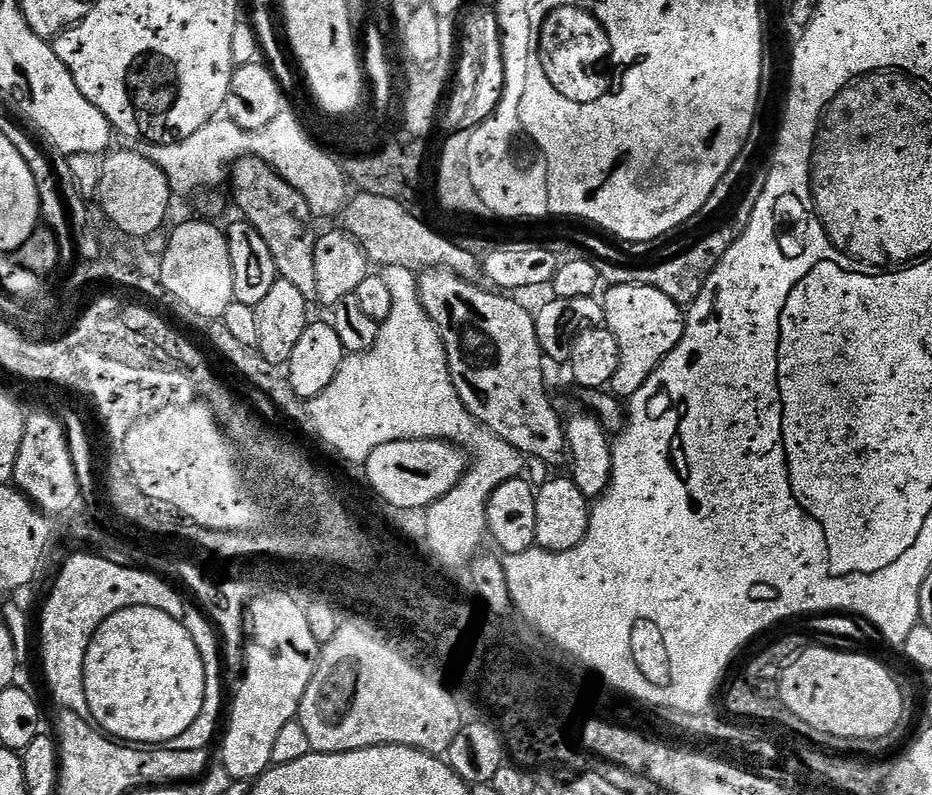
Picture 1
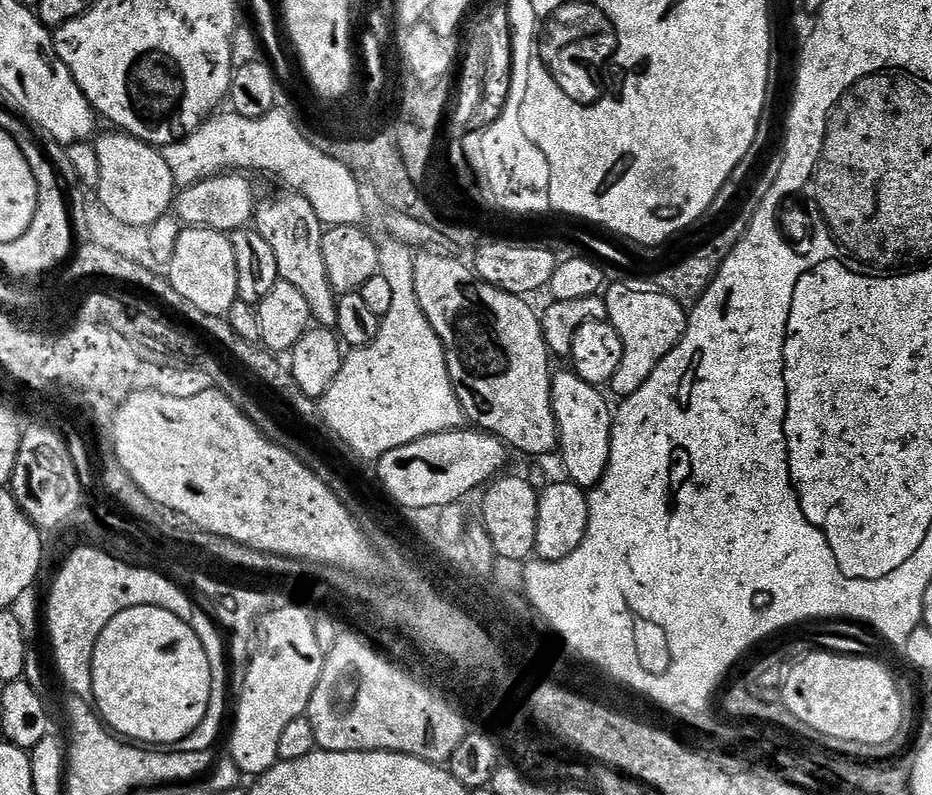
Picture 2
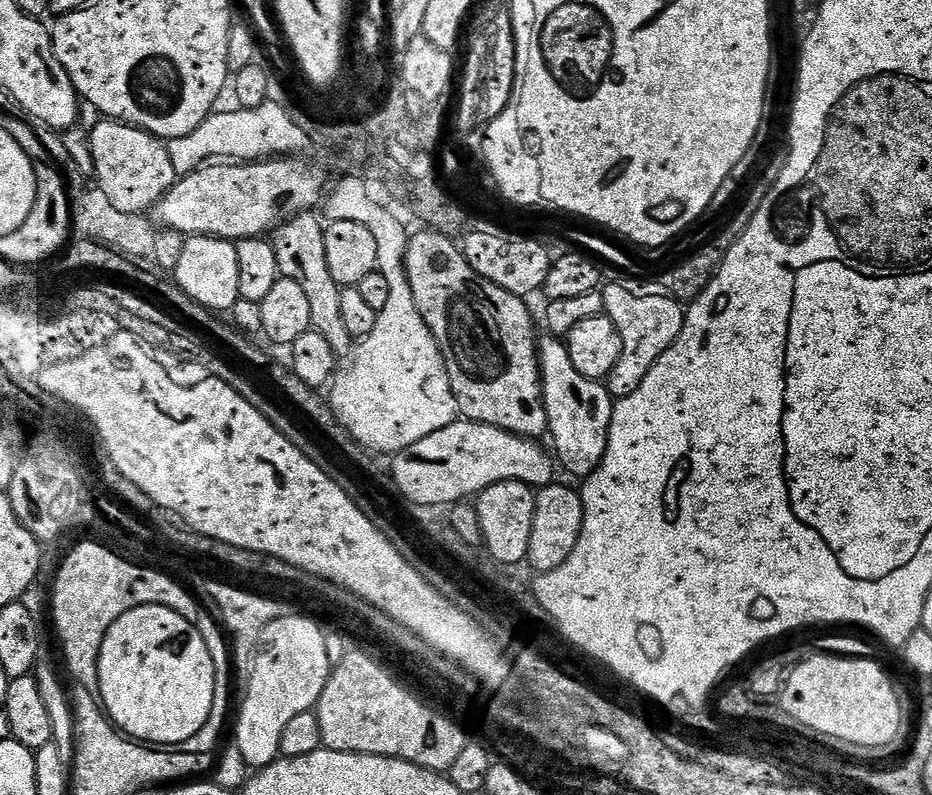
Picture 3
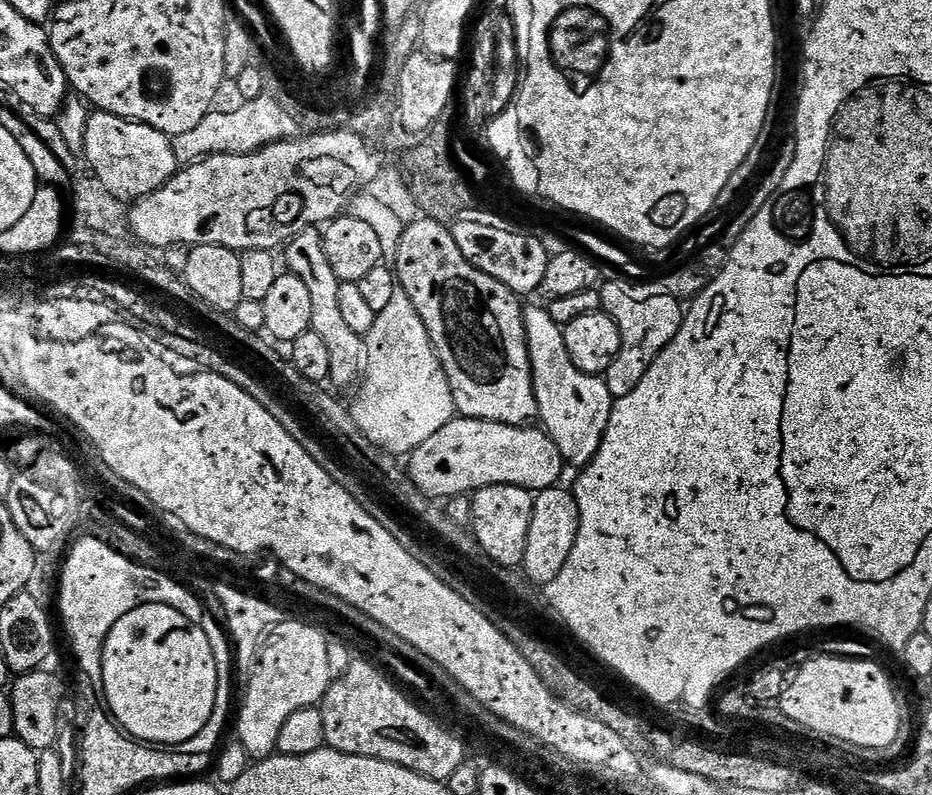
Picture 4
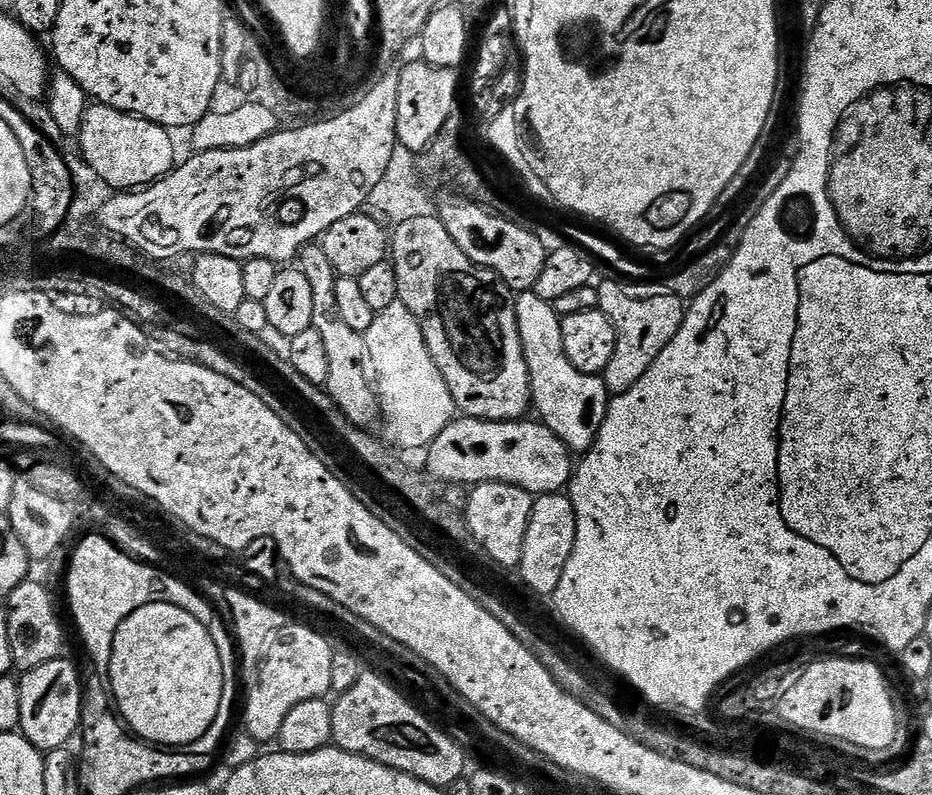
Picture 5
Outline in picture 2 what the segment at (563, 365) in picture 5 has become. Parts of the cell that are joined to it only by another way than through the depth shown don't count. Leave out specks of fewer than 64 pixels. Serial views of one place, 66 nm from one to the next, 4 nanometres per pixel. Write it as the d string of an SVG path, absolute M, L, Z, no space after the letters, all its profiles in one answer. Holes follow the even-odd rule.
M571 370L557 371L552 377L552 409L556 433L560 436L558 457L564 463L564 472L568 475L565 477L585 490L596 487L610 462L614 412L611 407L608 409L609 397L600 392L603 391L597 385L578 378Z

